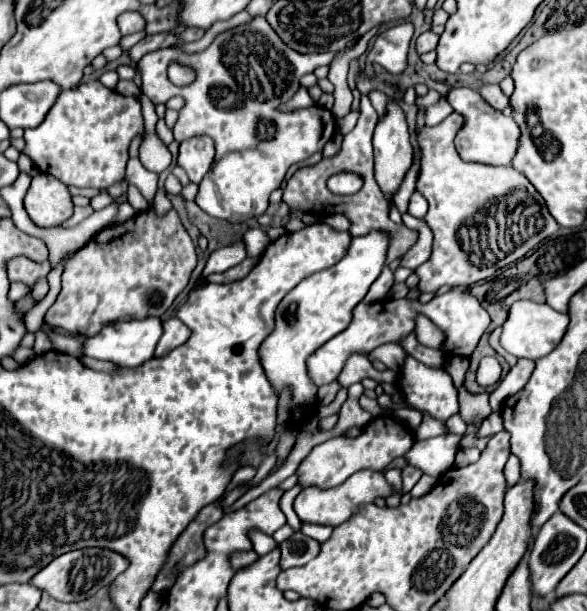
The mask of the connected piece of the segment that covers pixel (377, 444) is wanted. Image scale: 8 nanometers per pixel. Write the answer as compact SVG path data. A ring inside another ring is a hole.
M379 416L371 424L367 424L365 434L361 434L357 438L341 435L314 447L295 472L297 484L301 488L309 488L309 486L333 488L333 486L339 486L341 482L345 482L357 470L363 470L363 468L385 470L391 464L391 460L395 460L397 456L405 456L413 448L415 438L413 440L411 438L413 438L413 434L405 424L397 422L393 416Z

